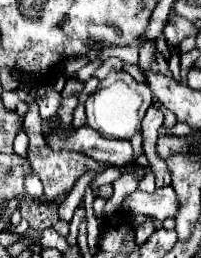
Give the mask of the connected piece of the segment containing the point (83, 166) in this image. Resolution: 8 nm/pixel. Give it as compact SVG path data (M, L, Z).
M28 151L28 161L40 181L44 183L46 201L58 201L72 191L76 181L88 171L106 171L108 167L118 167L122 173L132 173L136 179L144 179L144 167L130 165L108 165L98 163L82 153L64 151Z

